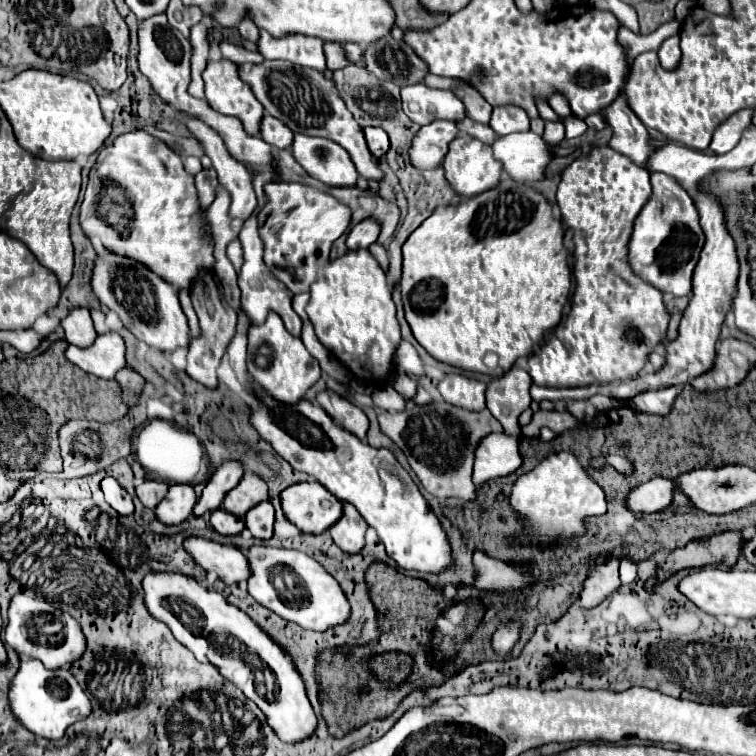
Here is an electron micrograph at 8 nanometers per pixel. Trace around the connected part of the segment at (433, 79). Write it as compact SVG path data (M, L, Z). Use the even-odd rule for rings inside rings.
M427 75L425 83L429 87L437 87L437 89L449 89L455 91L455 95L459 95L459 99L463 99L465 107L467 107L467 117L479 121L479 123L489 123L491 117L491 105L485 101L485 97L471 87L465 81L455 81L455 79L447 79L447 77L439 77L439 75Z

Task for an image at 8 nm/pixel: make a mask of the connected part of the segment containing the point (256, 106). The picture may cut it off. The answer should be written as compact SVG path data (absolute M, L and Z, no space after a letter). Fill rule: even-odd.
M219 59L219 61L209 61L205 71L203 71L203 81L205 81L205 97L209 101L209 105L223 115L231 115L237 117L243 123L243 129L249 135L259 135L259 125L263 119L263 105L257 101L257 97L253 95L251 87L247 83L243 83L237 75L237 65L227 61L227 59Z

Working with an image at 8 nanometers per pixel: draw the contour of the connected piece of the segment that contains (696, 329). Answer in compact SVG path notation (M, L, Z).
M703 193L695 195L695 205L701 217L705 245L693 275L693 297L679 323L679 337L675 341L667 341L665 365L655 373L643 375L637 379L637 383L641 385L641 391L663 389L669 385L685 385L693 377L701 375L703 371L709 371L715 359L715 345L719 341L721 325L725 321L727 311L731 309L731 299L733 299L733 293L737 287L737 275L739 275L735 243L731 235L727 235L727 229L723 227L723 209L719 207L715 199L711 199L711 195L703 195Z

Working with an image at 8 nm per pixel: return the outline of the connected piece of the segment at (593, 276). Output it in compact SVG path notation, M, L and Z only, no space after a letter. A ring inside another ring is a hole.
M593 145L589 157L573 161L563 171L557 187L557 205L561 209L563 225L571 231L579 231L579 239L575 239L575 251L572 253L572 273L577 285L572 294L567 321L555 329L553 337L547 340L539 353L529 357L529 373L533 383L545 387L577 387L609 383L613 379L629 379L643 369L651 349L665 339L669 313L663 305L663 295L639 277L635 279L627 263L627 243L633 219L649 195L649 171L631 165L627 157L621 157L621 153L607 145Z

